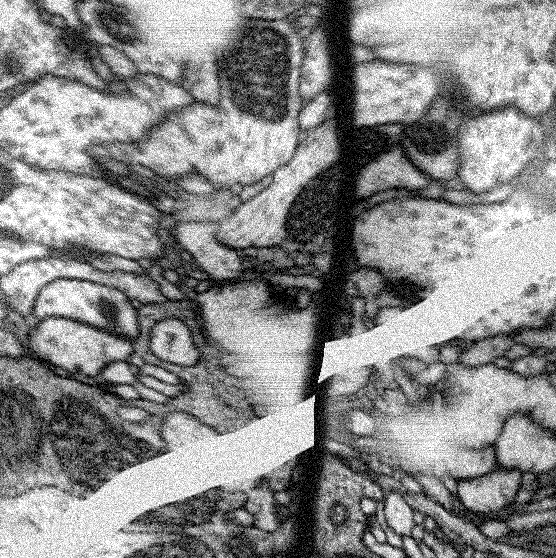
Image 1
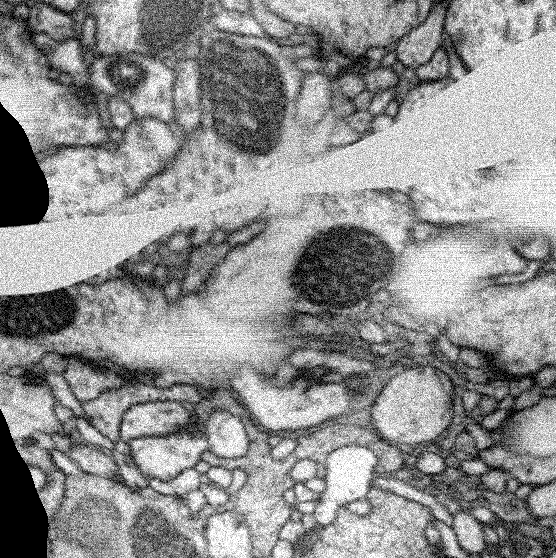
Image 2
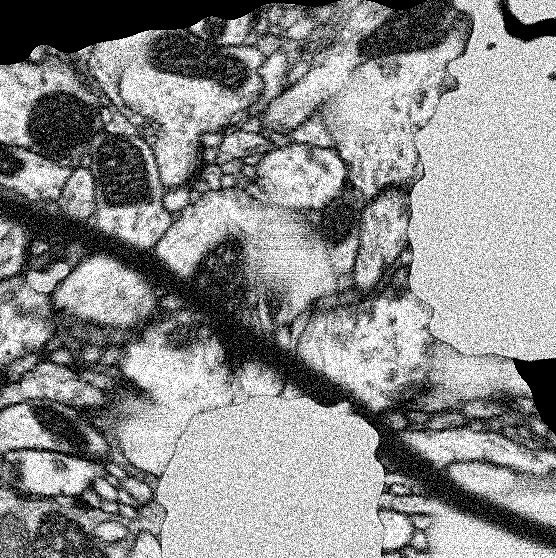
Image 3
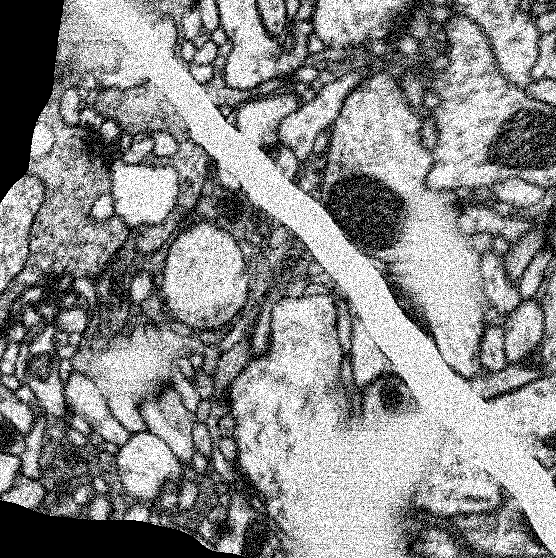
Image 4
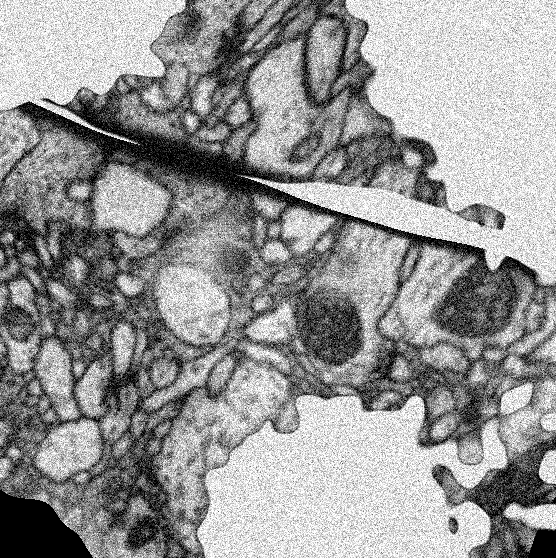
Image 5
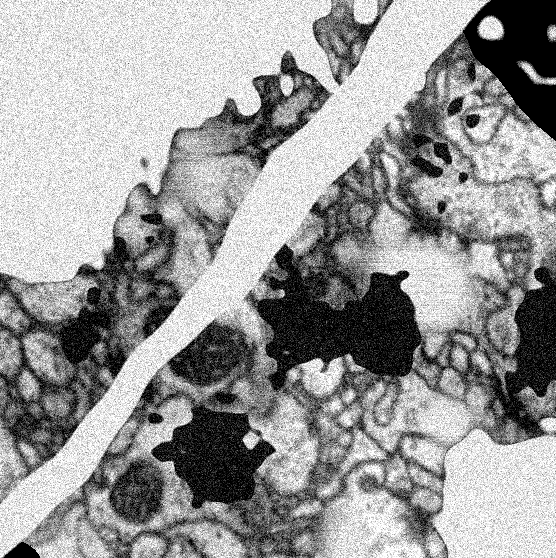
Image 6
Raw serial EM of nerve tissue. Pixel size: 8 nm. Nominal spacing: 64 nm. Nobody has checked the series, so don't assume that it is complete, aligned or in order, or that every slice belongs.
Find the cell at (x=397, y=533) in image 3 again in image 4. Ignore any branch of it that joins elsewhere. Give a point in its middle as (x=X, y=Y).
(x=72, y=320)

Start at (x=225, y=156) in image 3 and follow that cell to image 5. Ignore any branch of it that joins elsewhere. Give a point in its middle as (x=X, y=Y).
(x=439, y=400)

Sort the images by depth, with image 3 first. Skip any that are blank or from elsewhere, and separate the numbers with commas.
3, 1, 2, 4, 5, 6

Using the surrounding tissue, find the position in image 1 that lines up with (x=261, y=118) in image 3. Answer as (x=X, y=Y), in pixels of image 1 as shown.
(x=359, y=22)

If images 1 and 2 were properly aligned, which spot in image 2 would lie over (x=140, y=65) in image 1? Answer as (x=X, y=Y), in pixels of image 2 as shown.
(x=138, y=105)

